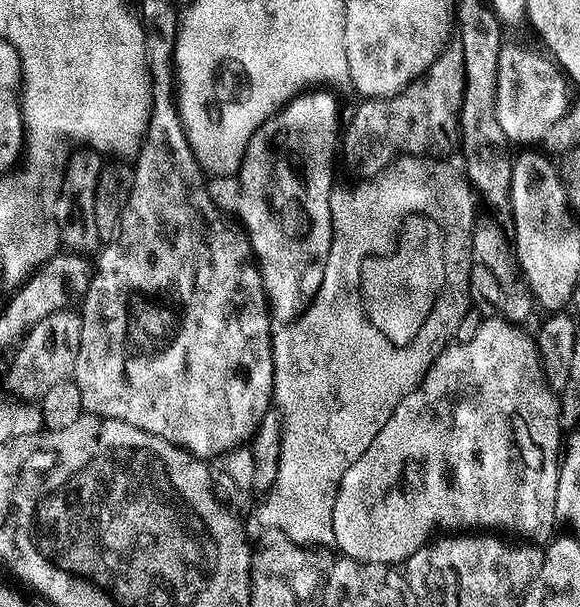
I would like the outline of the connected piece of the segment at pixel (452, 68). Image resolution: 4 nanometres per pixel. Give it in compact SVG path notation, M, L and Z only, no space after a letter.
M453 40L445 47L440 56L426 68L411 84L407 84L398 94L389 98L371 98L362 101L361 107L353 114L353 119L343 126L343 137L339 142L339 150L345 154L345 162L361 180L368 180L375 172L380 172L398 156L441 156L449 145L458 141L457 125L459 124L459 108L463 104L463 48L461 43Z

